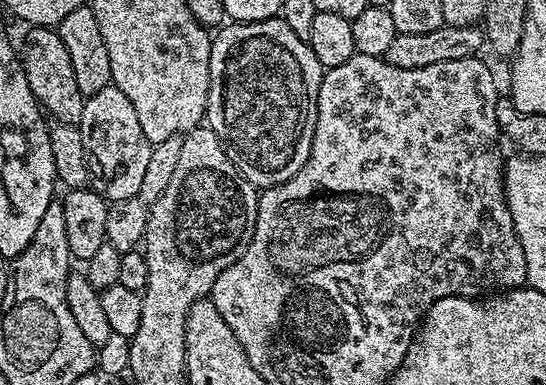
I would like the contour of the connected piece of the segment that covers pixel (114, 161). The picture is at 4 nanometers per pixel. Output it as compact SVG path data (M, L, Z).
M114 85L102 88L102 92L87 95L78 129L82 136L82 148L86 148L91 189L97 190L109 202L137 197L153 143L148 142L142 133L130 99L118 92Z

